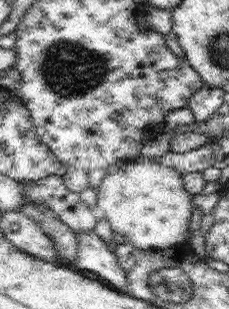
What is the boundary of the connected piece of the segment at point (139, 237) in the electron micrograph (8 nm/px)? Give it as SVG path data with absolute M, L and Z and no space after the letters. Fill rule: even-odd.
M144 156L136 158L129 157L114 164L108 169L106 179L100 183L98 190L98 205L105 212L106 218L115 232L127 235L126 240L140 247L144 251L164 250L170 247L183 245L192 235L192 217L194 217L193 193L186 189L185 176L177 169L165 167L158 161L159 157Z

